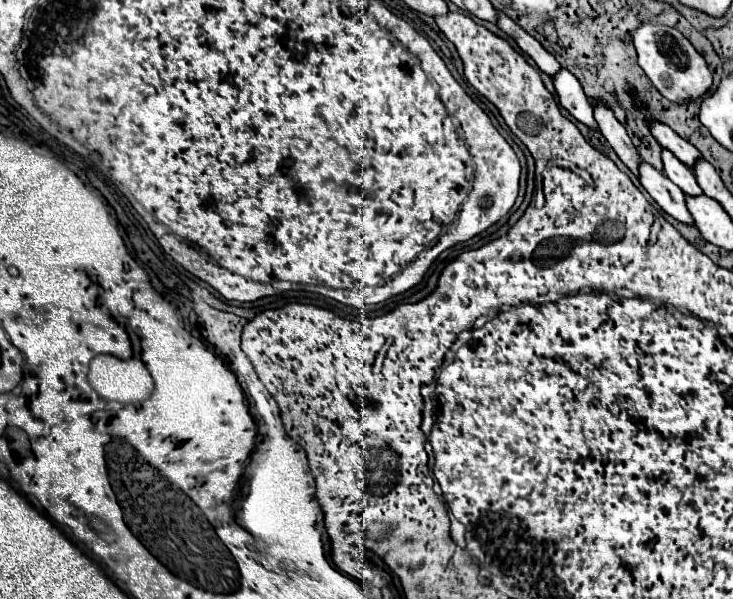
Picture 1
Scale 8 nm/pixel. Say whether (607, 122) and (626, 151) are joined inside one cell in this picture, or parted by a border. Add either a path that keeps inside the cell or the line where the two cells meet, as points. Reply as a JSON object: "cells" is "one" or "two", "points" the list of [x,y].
{"cells":"one","points":[[613,137]]}

